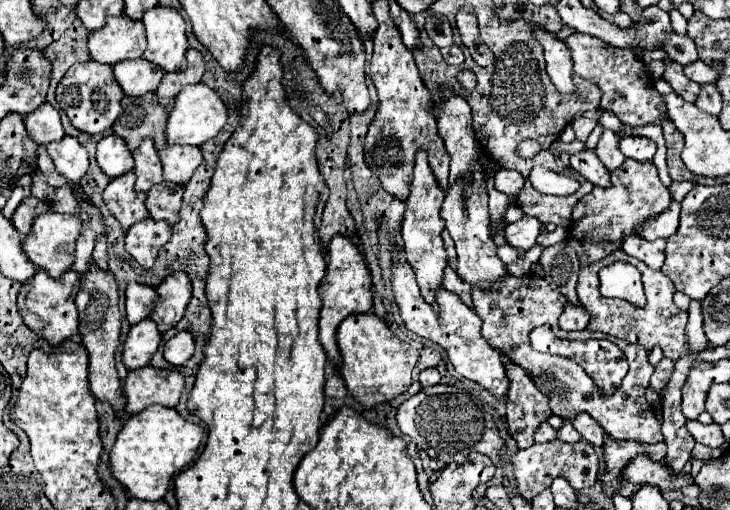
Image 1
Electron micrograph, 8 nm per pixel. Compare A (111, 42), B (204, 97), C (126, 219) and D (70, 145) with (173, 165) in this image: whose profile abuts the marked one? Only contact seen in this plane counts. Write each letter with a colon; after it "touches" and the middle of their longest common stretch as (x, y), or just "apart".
A: apart
B: touches (184, 144)
C: apart
D: apart

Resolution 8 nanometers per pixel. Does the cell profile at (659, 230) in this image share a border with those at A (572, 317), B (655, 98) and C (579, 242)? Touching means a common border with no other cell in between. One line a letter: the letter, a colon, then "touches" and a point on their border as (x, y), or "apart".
A: apart
B: apart
C: touches (652, 216)

